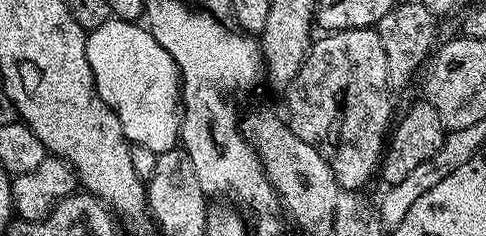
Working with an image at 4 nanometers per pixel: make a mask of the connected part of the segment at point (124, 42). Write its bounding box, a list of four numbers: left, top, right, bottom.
[86,17,182,154]

